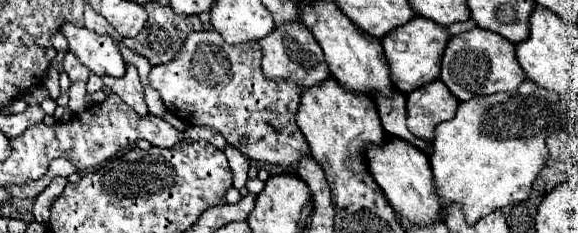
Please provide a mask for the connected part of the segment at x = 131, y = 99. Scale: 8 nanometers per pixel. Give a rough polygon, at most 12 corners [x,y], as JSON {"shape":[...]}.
{"shape":[[134,65],[124,77],[102,77],[140,117],[148,115],[144,91]]}

